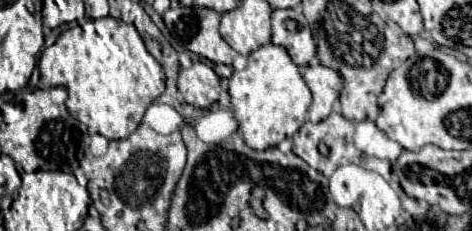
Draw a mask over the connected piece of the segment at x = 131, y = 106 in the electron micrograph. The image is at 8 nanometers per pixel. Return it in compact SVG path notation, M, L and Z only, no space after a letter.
M113 17L90 19L83 26L63 31L59 39L41 53L39 71L45 87L63 85L67 89L65 105L76 120L91 133L99 133L111 141L131 135L131 131L139 127L149 103L165 91L165 73L145 49L137 29Z

